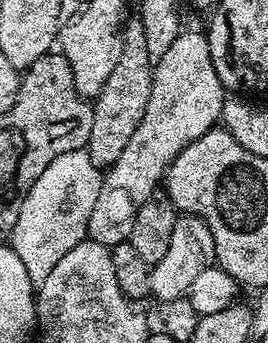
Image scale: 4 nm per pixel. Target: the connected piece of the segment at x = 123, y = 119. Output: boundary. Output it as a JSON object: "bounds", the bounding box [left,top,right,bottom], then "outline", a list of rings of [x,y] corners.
{"bounds":[84,17,152,169],"outline":[[[132,17],[130,21],[123,24],[120,33],[119,53],[117,59],[113,63],[112,71],[109,72],[107,79],[104,81],[103,87],[94,98],[88,113],[88,122],[86,129],[86,140],[84,142],[84,150],[88,155],[87,162],[93,167],[102,167],[108,169],[122,154],[122,150],[126,147],[126,143],[135,131],[135,127],[139,125],[142,114],[147,105],[151,81],[152,81],[152,60],[147,53],[147,47],[150,43],[144,39],[143,25],[138,18]]]}

